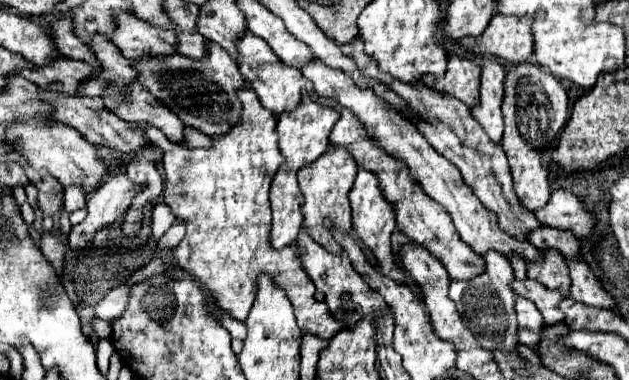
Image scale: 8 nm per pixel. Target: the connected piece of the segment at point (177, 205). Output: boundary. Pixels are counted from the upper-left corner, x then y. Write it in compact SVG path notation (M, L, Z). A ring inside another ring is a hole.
M250 88L238 90L238 98L244 106L242 124L234 126L224 136L216 136L214 146L210 150L184 148L170 142L162 131L160 134L156 132L156 140L152 142L159 146L164 151L165 158L168 158L164 160L166 190L164 190L162 200L164 200L164 204L170 206L174 216L186 224L186 236L174 248L174 260L182 270L186 270L196 280L200 280L202 288L208 290L208 294L214 300L214 306L218 310L230 314L232 318L236 318L240 322L246 320L250 306L254 304L254 294L258 290L258 276L260 274L270 276L272 282L278 288L282 288L286 292L286 296L290 298L300 330L318 334L322 340L328 340L330 328L342 330L342 328L346 328L346 322L336 322L334 318L330 318L330 310L326 310L326 304L316 302L312 282L306 276L306 272L302 270L302 266L296 258L296 250L294 248L274 250L268 242L270 220L272 220L268 190L270 190L270 182L272 182L278 166L282 164L282 154L278 150L278 138L276 138L276 116L258 102L258 96Z

